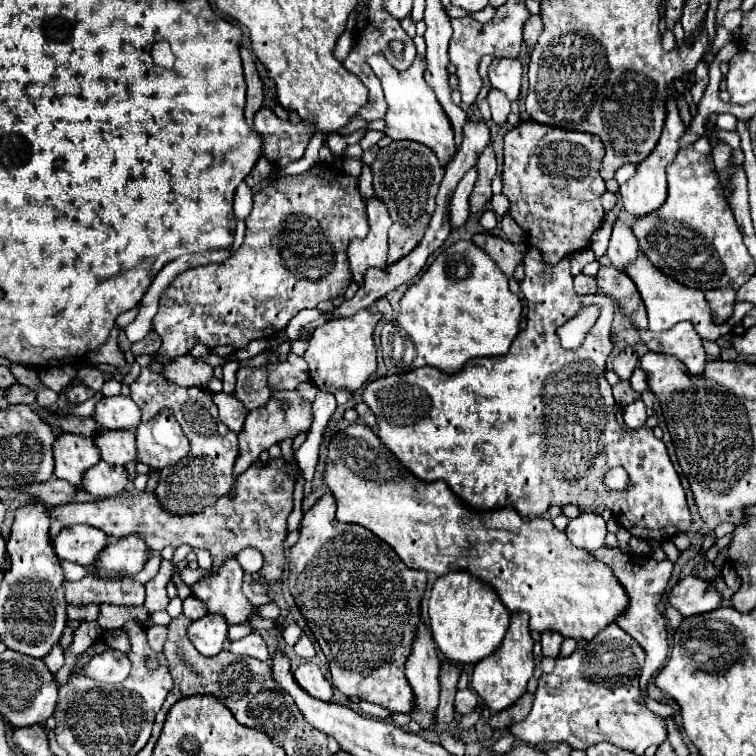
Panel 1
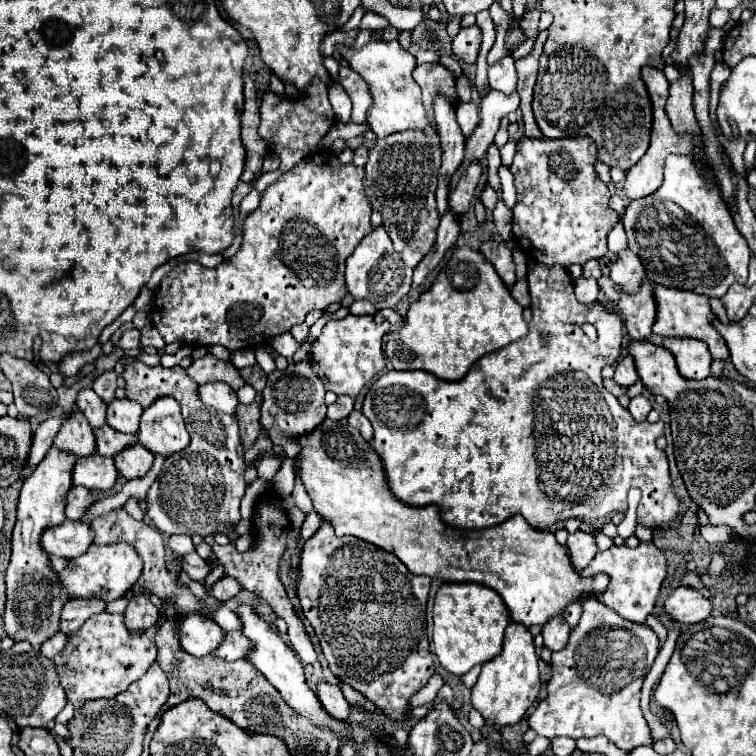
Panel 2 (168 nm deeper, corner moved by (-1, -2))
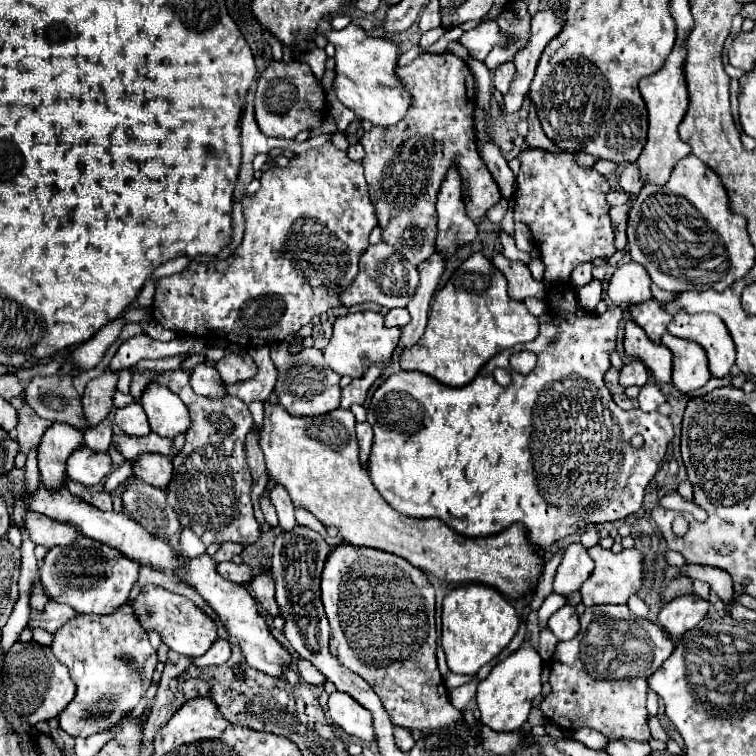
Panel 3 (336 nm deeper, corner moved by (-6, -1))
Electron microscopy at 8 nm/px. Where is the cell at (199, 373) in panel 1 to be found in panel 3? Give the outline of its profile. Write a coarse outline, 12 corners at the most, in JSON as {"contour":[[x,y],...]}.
{"contour":[[226,352],[214,362],[230,386],[250,380],[258,372],[248,354]]}

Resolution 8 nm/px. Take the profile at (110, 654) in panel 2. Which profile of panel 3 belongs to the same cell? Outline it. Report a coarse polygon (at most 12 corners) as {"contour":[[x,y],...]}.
{"contour":[[128,604],[74,616],[50,650],[74,700],[60,728],[88,738],[136,708],[158,662]]}

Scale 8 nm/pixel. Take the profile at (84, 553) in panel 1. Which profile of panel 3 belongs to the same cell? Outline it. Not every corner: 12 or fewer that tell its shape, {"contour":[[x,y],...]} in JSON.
{"contour":[[30,512],[30,538],[46,548],[68,546],[80,530],[68,522]]}

